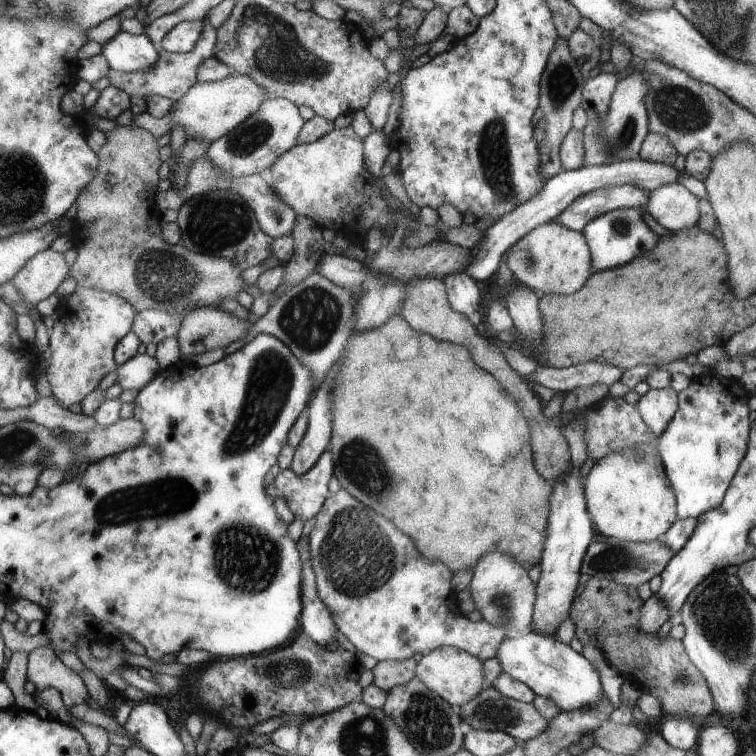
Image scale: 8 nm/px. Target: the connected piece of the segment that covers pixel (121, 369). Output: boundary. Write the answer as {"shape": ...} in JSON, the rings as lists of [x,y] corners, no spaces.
{"shape":[[[146,353],[136,354],[129,361],[117,366],[118,382],[123,390],[134,390],[146,386],[161,370],[158,361]]]}

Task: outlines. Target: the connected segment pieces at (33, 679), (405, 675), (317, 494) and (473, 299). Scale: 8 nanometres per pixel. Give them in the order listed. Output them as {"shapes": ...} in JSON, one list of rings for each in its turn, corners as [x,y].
{"shapes":[[[[40,646],[34,648],[28,653],[28,666],[26,679],[36,687],[37,692],[46,690],[46,688],[54,688],[60,692],[62,702],[66,707],[72,708],[77,704],[87,704],[89,702],[89,692],[84,684],[84,680],[79,674],[74,672],[70,667],[66,666],[60,657],[54,652],[53,648],[48,646]]],[[[414,658],[401,661],[378,661],[372,669],[373,683],[389,691],[395,686],[402,686],[416,676],[417,662]]],[[[329,451],[324,452],[318,462],[304,476],[282,469],[274,480],[277,496],[282,496],[286,506],[302,522],[314,518],[321,512],[329,498],[330,480],[336,474],[336,464]]],[[[452,273],[446,275],[444,281],[448,288],[450,306],[458,311],[458,314],[465,314],[474,326],[478,326],[482,322],[479,308],[482,296],[477,280],[468,274]]]]}

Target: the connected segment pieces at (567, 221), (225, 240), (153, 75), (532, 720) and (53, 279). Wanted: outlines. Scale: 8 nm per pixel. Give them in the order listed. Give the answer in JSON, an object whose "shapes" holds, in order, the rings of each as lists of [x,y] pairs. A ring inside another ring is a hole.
{"shapes":[[[[618,184],[578,196],[556,220],[560,226],[580,232],[597,216],[624,207],[645,207],[650,193],[630,184]]],[[[212,190],[188,198],[180,206],[175,223],[180,230],[180,243],[188,250],[230,258],[230,262],[236,262],[242,270],[258,266],[272,256],[270,246],[274,244],[274,238],[261,229],[248,202],[234,190]]],[[[204,18],[206,22],[205,30],[202,33],[201,40],[198,41],[197,48],[192,50],[192,52],[187,53],[178,53],[176,60],[164,60],[165,50],[164,48],[158,47],[158,62],[156,66],[152,66],[150,70],[146,72],[122,72],[116,71],[112,68],[106,72],[106,76],[110,80],[110,84],[122,92],[126,92],[130,98],[134,96],[140,96],[142,100],[148,101],[152,95],[154,96],[166,96],[170,98],[173,102],[180,100],[184,97],[190,89],[196,85],[198,69],[200,68],[202,61],[208,61],[209,58],[214,57],[216,52],[217,44],[217,29],[215,26],[212,26],[208,20]]],[[[494,687],[482,690],[477,697],[462,704],[457,709],[457,713],[467,730],[502,731],[513,735],[519,742],[529,741],[537,737],[548,726],[548,721],[542,718],[541,711],[532,703],[523,703],[513,698],[506,698],[506,695],[500,694]]],[[[48,249],[30,258],[25,268],[11,281],[20,296],[36,307],[50,294],[54,294],[68,277],[69,265],[64,254]]]]}

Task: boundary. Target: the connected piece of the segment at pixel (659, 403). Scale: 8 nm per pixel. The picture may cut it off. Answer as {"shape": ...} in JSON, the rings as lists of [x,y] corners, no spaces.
{"shape":[[[670,386],[660,388],[660,390],[650,388],[640,396],[637,405],[657,438],[664,432],[664,428],[668,428],[668,422],[678,410],[678,393]]]}

